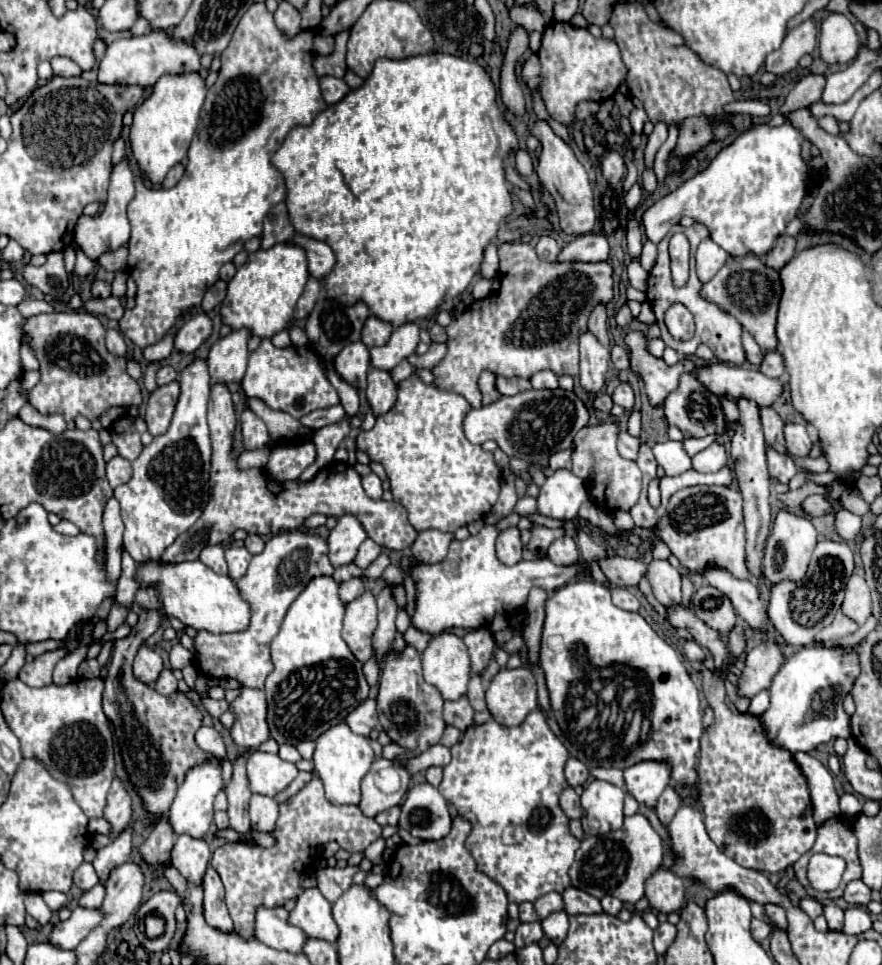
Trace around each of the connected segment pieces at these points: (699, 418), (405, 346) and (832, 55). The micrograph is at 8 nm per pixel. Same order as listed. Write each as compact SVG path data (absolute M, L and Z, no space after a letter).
M684 375L684 379L680 379L680 387L668 395L664 401L664 413L668 423L676 425L684 437L706 437L712 433L722 435L726 431L726 417L722 413L720 399L716 401L716 395L706 391L706 387L698 379L692 379L692 375Z
M404 323L404 325L394 329L392 339L384 347L372 347L370 349L370 363L376 369L390 371L402 359L410 357L418 343L420 343L418 325L416 323Z
M830 13L820 31L820 57L826 63L848 63L858 55L860 39L852 21L842 13Z

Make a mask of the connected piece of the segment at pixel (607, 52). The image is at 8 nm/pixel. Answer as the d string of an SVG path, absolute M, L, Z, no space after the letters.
M550 23L542 33L542 45L538 49L542 97L552 119L560 123L574 121L574 109L580 101L608 101L626 79L626 65L622 63L620 49L614 39L596 39L588 29L574 27L570 23Z

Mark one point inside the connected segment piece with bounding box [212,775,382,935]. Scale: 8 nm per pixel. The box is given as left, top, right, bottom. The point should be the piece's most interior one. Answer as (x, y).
(253, 876)

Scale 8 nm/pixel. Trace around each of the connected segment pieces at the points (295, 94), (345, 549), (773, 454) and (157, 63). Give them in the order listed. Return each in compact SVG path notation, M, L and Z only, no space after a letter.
M254 3L240 19L234 35L232 35L232 41L230 45L224 49L224 57L220 55L220 61L222 61L222 67L220 67L220 73L218 73L218 81L208 89L206 93L206 101L202 105L202 113L200 113L200 123L202 127L196 131L196 141L192 139L190 143L190 149L188 149L188 165L186 165L186 179L180 179L176 187L172 189L146 189L144 187L143 179L140 176L135 177L136 197L130 201L128 205L128 221L132 225L132 237L128 241L128 269L130 269L130 275L132 279L136 281L138 285L138 291L136 291L136 307L130 309L130 311L124 311L124 317L118 321L120 325L120 331L134 343L138 345L140 349L148 347L148 345L154 345L154 343L160 343L164 339L164 335L170 331L170 327L174 327L180 319L184 319L188 315L188 309L190 307L198 307L206 289L218 281L218 271L224 263L228 263L226 259L232 259L242 247L244 241L248 241L250 237L256 237L256 235L262 235L262 221L264 217L268 215L268 211L278 205L280 201L284 201L286 197L286 185L284 185L284 179L280 175L280 171L270 163L270 157L274 155L274 151L282 145L282 141L286 139L286 133L296 127L296 125L310 125L314 121L314 117L324 111L326 103L322 99L322 93L320 93L320 87L318 87L318 77L312 69L312 59L314 59L314 45L312 45L312 37L314 33L312 31L302 31L298 37L294 39L284 39L282 33L276 29L274 25L274 17L272 13L266 9L264 3Z
M354 515L340 517L336 527L328 535L328 559L332 567L352 563L364 539L366 539L366 531Z
M768 447L766 455L768 455L770 477L774 477L778 483L788 483L798 473L798 467L788 455L780 455L778 451L772 451L772 447Z
M154 31L146 37L118 39L108 45L104 59L98 65L98 83L118 83L118 85L142 85L152 87L162 75L182 75L200 71L200 55L192 45L174 41L162 31Z

